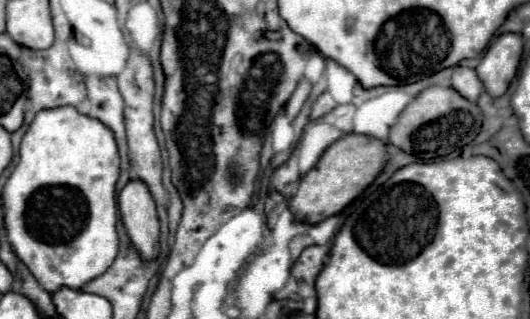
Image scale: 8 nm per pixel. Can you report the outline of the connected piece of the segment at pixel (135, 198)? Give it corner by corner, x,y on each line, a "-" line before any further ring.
129,181
119,193
121,221
137,249
141,261
153,261
159,257
159,219
155,201
149,189
141,181

